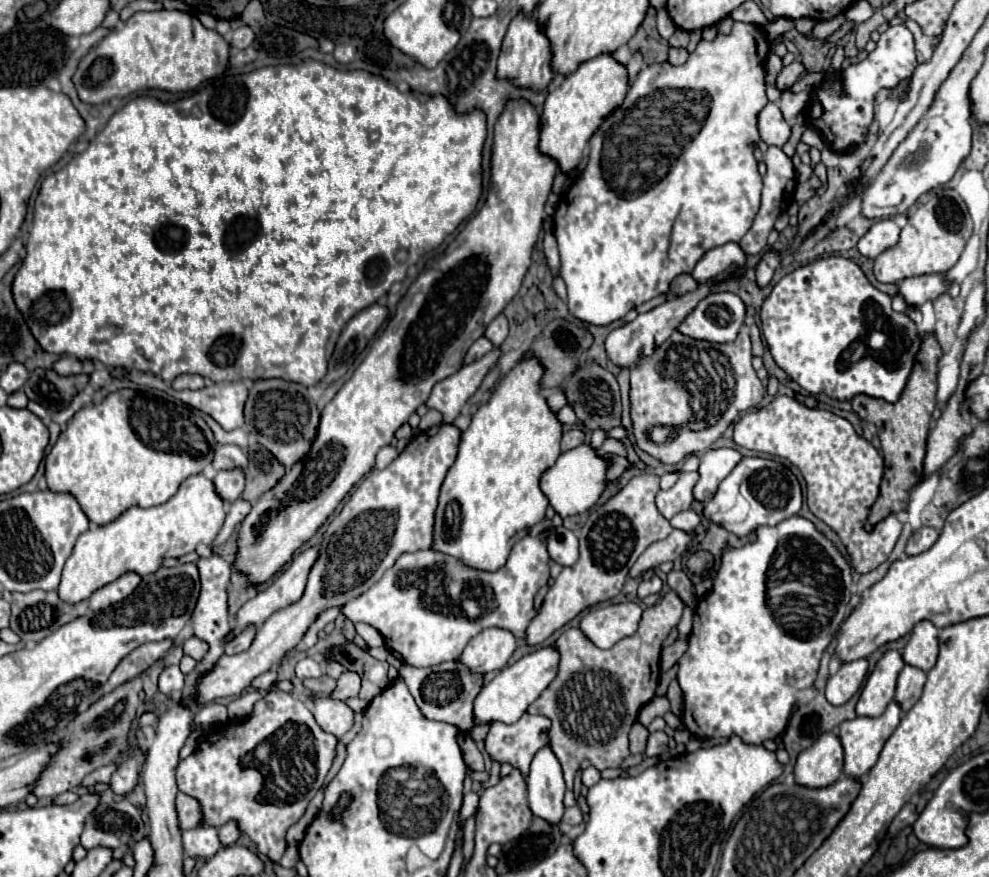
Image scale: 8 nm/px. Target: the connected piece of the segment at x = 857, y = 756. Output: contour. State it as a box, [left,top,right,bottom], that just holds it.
[839,700,901,778]

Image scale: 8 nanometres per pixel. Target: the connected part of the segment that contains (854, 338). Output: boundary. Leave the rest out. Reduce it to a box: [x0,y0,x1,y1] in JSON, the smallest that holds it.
[761,256,919,402]

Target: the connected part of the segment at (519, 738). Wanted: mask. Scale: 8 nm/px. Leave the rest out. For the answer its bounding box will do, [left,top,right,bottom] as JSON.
[485,712,549,776]

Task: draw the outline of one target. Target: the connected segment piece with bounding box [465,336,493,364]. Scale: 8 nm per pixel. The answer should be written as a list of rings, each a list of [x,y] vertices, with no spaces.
[[[481,336],[481,338],[475,340],[473,346],[469,348],[469,352],[467,352],[467,356],[465,356],[465,364],[471,364],[471,362],[483,358],[483,356],[485,356],[487,352],[491,352],[491,350],[493,350],[493,344],[491,344],[485,336]]]

